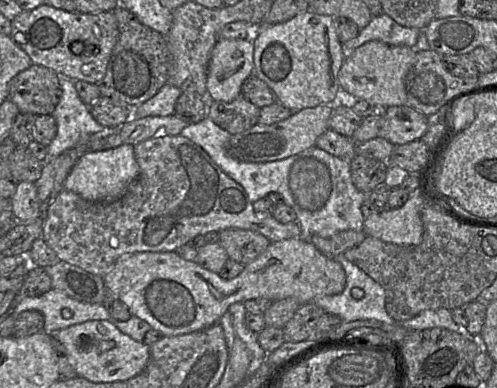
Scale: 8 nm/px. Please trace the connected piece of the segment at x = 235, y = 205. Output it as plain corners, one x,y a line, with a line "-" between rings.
181,135
164,136
147,139
134,146
134,156
139,166
137,178
130,184
125,195
113,202
91,202
83,199
80,195
61,190
54,200
49,204
44,212
44,224
41,237
55,251
59,260
65,261
71,265
103,277
115,264
117,259
129,253
135,252
171,252
187,244
198,235
206,235
209,232
221,232
226,229
244,229
251,230
265,236
270,242
282,241
291,238
301,237
301,229
297,221
281,223
277,221
273,214
259,214
253,208
253,203
243,187
225,174
222,169
211,159
211,157
196,143

